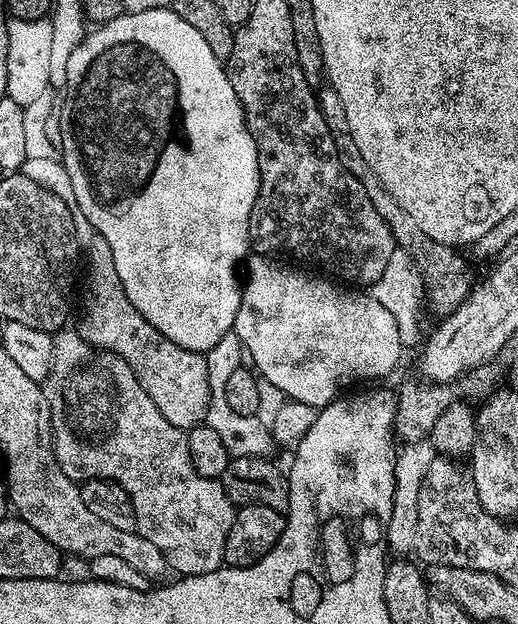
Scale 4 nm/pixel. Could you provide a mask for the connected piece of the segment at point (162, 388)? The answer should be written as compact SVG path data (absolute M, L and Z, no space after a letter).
M74 215L74 234L80 243L83 263L88 263L84 272L84 293L78 296L80 321L74 324L75 331L96 348L117 352L130 366L134 378L138 378L142 390L150 394L166 422L185 430L205 423L208 409L214 404L205 353L186 350L178 346L178 342L170 342L166 334L158 334L158 330L154 330L154 326L134 310L134 302L130 302L130 298L126 298L126 290L122 290L118 270L114 270L114 254L110 254L106 238L90 226L85 216Z

